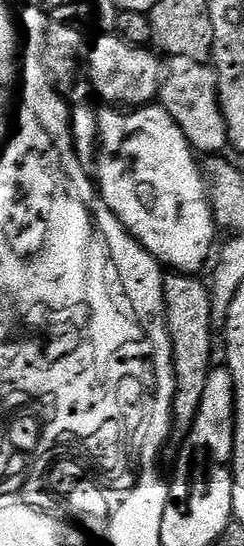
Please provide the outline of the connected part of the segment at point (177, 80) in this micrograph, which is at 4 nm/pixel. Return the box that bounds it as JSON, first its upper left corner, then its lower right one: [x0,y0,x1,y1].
[158,56,228,156]

